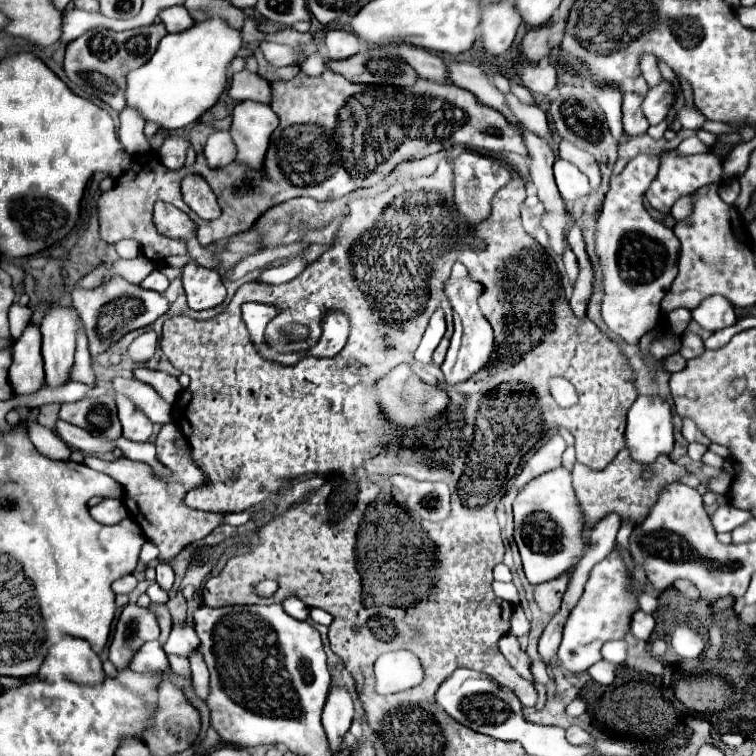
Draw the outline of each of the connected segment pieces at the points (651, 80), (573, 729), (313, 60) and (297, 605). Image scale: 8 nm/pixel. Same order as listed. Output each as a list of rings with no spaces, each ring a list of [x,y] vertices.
[[[643,54],[639,66],[641,66],[641,74],[645,76],[649,86],[657,86],[661,82],[661,74],[659,74],[659,68],[657,68],[657,58],[653,54]]]
[[[569,726],[567,728],[567,740],[571,744],[587,744],[587,742],[591,742],[591,736],[581,726]]]
[[[311,55],[301,63],[300,70],[308,76],[317,76],[321,74],[326,67],[327,64],[325,63],[318,64],[318,55]]]
[[[295,596],[283,600],[283,608],[285,608],[285,612],[287,612],[289,616],[293,616],[295,620],[307,620],[307,616],[309,616],[309,606],[305,606],[305,604],[303,604],[299,598],[295,598]]]

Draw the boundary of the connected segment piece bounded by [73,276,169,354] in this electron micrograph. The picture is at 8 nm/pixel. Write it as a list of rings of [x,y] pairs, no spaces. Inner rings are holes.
[[[113,276],[113,278],[105,280],[99,288],[91,288],[91,290],[75,288],[73,306],[85,324],[91,354],[101,354],[123,334],[143,328],[147,324],[153,324],[159,316],[163,316],[167,312],[169,302],[163,294],[159,294],[155,290],[147,290],[137,284],[131,284],[121,276]]]

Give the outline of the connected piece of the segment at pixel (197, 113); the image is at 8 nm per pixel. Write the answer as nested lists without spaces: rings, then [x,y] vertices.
[[[207,18],[203,22],[195,22],[195,26],[189,30],[167,34],[159,42],[153,58],[127,74],[127,104],[139,108],[147,120],[157,122],[163,130],[179,130],[195,124],[213,104],[217,104],[219,96],[227,90],[227,70],[241,50],[241,44],[241,30],[231,28],[221,18]]]

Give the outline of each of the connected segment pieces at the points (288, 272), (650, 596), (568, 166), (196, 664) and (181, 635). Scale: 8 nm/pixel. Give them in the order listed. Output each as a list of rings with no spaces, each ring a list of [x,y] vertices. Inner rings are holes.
[[[299,254],[297,258],[291,258],[291,262],[285,262],[281,266],[275,266],[275,268],[267,268],[261,276],[259,276],[259,282],[269,282],[269,284],[281,284],[281,282],[287,282],[287,280],[293,280],[297,278],[305,268],[307,268],[307,256],[305,254]]]
[[[651,588],[643,590],[643,592],[639,594],[639,604],[641,604],[641,610],[643,610],[643,612],[653,614],[655,608],[657,608],[657,592],[651,590]]]
[[[557,158],[553,168],[555,168],[557,188],[559,188],[561,196],[567,202],[575,202],[575,200],[579,200],[579,198],[583,198],[583,196],[587,196],[591,192],[589,178],[575,164]]]
[[[195,652],[191,662],[191,672],[193,672],[193,692],[197,694],[197,698],[201,698],[203,702],[207,702],[209,696],[209,672],[207,666],[203,662],[201,652]]]
[[[187,624],[173,626],[167,642],[163,644],[163,650],[167,654],[177,654],[183,658],[189,658],[197,648],[199,648],[199,638],[197,638],[193,626],[187,626]]]

